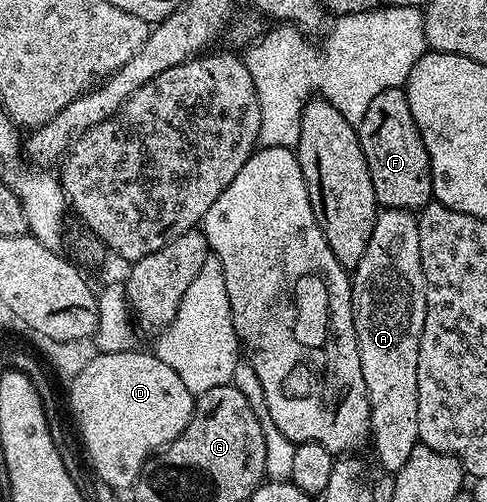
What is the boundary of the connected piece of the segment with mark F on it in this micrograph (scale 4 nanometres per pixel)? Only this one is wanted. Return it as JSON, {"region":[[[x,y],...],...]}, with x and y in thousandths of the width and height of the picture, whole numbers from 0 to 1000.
{"region":[[[799,175],[778,185],[758,205],[758,215],[733,255],[741,303],[749,303],[749,327],[758,327],[758,359],[766,359],[766,382],[772,404],[799,418],[840,418],[858,422],[887,400],[885,392],[885,329],[881,303],[873,303],[873,279],[864,279],[864,263],[856,255],[856,239],[848,239],[848,223],[840,223],[840,199],[834,177]]]}

